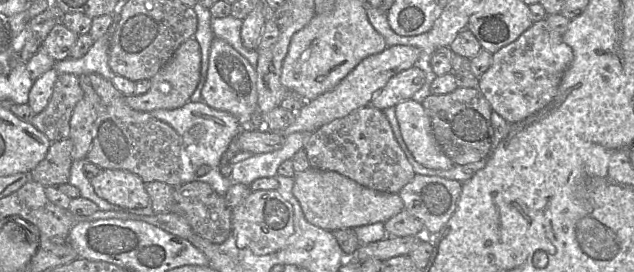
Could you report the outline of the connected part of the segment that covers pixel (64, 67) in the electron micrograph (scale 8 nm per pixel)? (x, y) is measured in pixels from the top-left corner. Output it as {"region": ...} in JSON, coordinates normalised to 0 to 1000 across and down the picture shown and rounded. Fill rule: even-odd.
{"region":[[[166,125],[148,154],[140,188],[125,217],[107,213],[90,224],[85,250],[91,272],[110,268],[120,279],[131,272],[158,272],[167,290],[175,290],[178,276],[172,243],[175,132]]]}

